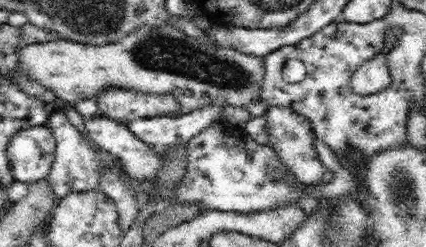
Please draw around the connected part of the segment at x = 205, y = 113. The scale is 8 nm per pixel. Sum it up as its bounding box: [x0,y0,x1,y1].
[127,105,234,150]

